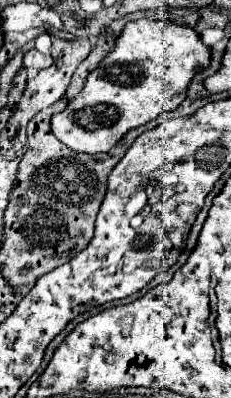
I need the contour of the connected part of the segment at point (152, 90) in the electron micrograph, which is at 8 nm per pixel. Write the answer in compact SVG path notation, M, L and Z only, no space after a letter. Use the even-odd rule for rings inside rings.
M134 20L128 22L116 40L116 48L100 62L96 70L88 74L84 90L66 106L64 112L52 118L54 136L72 148L74 152L98 154L108 152L128 130L138 128L164 112L176 110L184 100L190 88L192 78L210 66L210 48L202 38L188 26L180 26L164 20Z

